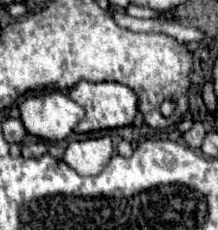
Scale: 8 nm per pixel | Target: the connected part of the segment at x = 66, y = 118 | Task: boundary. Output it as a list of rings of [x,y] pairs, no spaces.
[[[61,91],[27,97],[19,113],[27,133],[47,141],[63,141],[83,119],[83,107]]]

